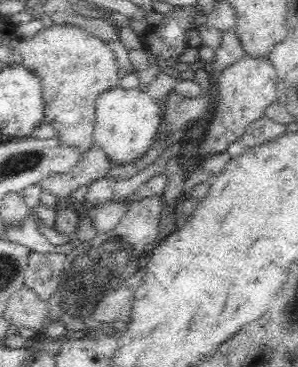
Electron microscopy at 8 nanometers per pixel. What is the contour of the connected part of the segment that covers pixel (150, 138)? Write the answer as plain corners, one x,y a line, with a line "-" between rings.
121,86
105,91
96,102
94,145
101,149
113,166
131,165
157,145
158,130
163,122
160,105
143,87
122,89

